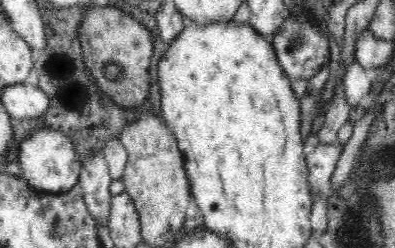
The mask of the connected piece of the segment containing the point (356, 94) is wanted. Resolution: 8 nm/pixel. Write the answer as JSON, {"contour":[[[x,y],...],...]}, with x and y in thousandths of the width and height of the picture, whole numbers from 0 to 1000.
{"contour":[[[896,254],[876,270],[868,355],[873,367],[873,411],[901,431],[911,403],[942,367],[944,335],[952,327],[954,290]]]}

